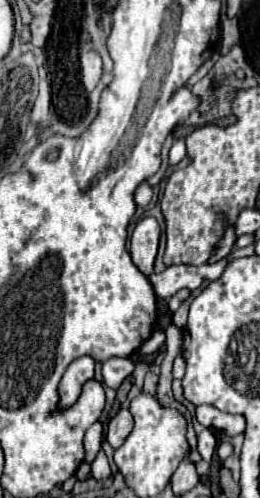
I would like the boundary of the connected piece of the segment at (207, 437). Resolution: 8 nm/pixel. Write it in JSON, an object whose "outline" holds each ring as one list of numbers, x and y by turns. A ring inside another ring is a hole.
{"outline":[[204,428,202,434,198,436,198,450,200,450,200,454,202,454,202,458,204,458,206,462,212,460,212,456,216,450,216,444,218,444,218,440,216,440,214,432,208,430,208,428]]}

